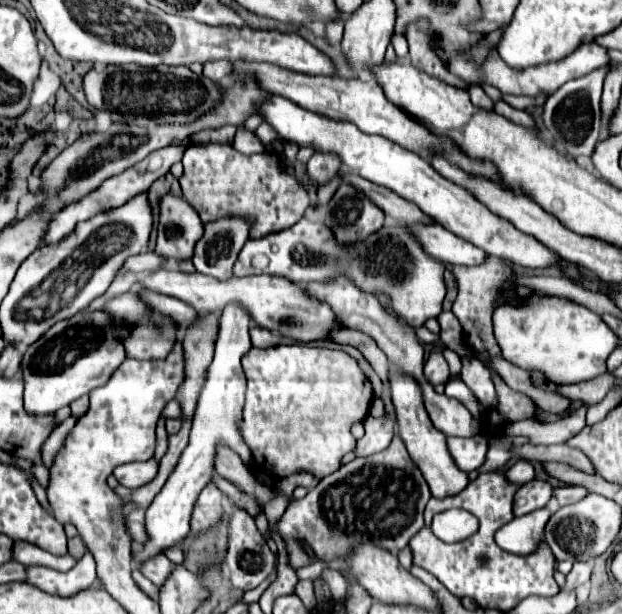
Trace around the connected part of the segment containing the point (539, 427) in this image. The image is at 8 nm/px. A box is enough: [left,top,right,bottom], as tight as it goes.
[509,406,587,444]

